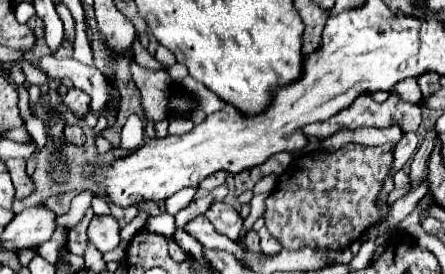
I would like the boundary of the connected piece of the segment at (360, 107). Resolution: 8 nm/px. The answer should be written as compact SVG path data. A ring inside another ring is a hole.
M391 94L385 102L375 102L371 96L357 96L355 102L349 108L341 110L339 114L335 114L333 118L329 118L325 122L308 124L302 128L302 131L305 135L313 135L323 140L323 138L331 136L333 132L337 132L341 128L359 128L359 126L379 126L379 128L383 128L383 126L389 126L391 122L397 122L403 132L415 132L421 124L421 106L411 104L411 102L403 102L395 94Z

